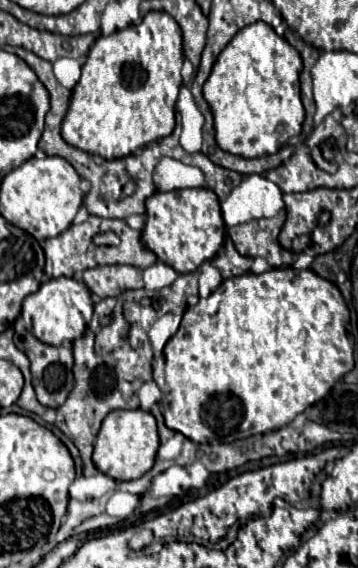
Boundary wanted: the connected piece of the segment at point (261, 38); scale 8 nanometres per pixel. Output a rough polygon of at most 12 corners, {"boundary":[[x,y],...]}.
{"boundary":[[268,23],[218,55],[218,147],[262,157],[298,135],[302,59]]}

